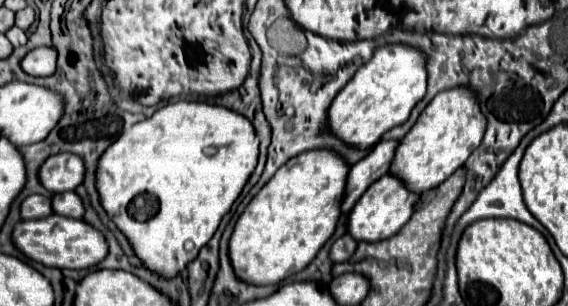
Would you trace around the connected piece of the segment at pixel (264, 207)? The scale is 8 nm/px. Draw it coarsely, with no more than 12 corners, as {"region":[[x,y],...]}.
{"region":[[288,160],[236,220],[236,276],[304,270],[336,230],[350,166]]}

